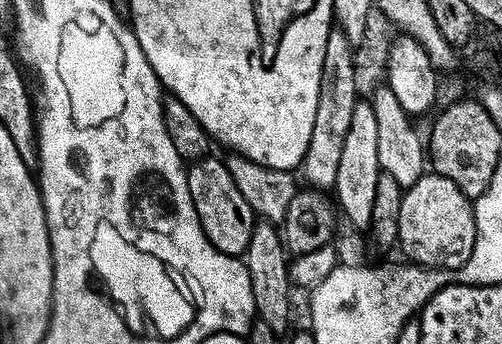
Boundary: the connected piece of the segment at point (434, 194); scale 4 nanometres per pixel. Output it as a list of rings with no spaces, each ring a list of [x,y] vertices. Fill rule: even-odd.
[[[435,171],[425,172],[424,177],[418,179],[418,183],[404,190],[402,211],[398,211],[398,235],[399,248],[404,248],[409,262],[425,267],[460,268],[474,251],[476,211],[473,202],[460,190],[458,183],[454,183],[454,179],[446,179]]]

